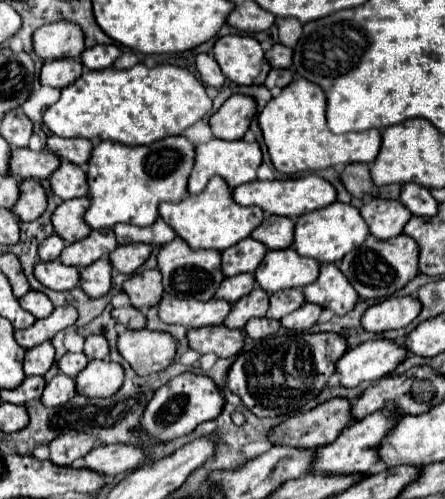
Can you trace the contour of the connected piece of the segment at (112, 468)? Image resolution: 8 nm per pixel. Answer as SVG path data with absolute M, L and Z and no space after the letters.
M105 444L93 448L85 458L81 458L79 466L95 470L105 476L117 476L137 468L147 458L143 446L135 444Z

